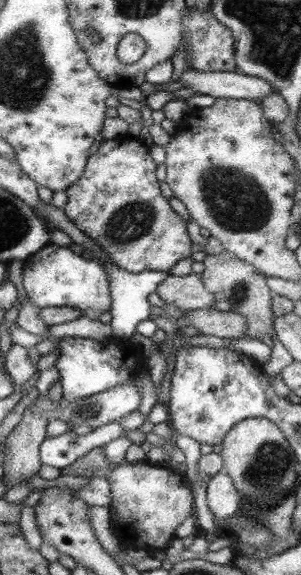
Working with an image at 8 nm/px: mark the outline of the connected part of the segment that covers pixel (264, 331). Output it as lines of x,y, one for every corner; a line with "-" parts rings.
223,251
216,255
206,254
202,263
204,269
200,277
204,281
205,289
216,297
212,308
240,314
247,322
248,331
245,331
245,337
259,340
259,337
267,335
271,338
274,333
272,321
275,318
271,308
271,290
265,286
263,275
247,261
241,261
240,258

